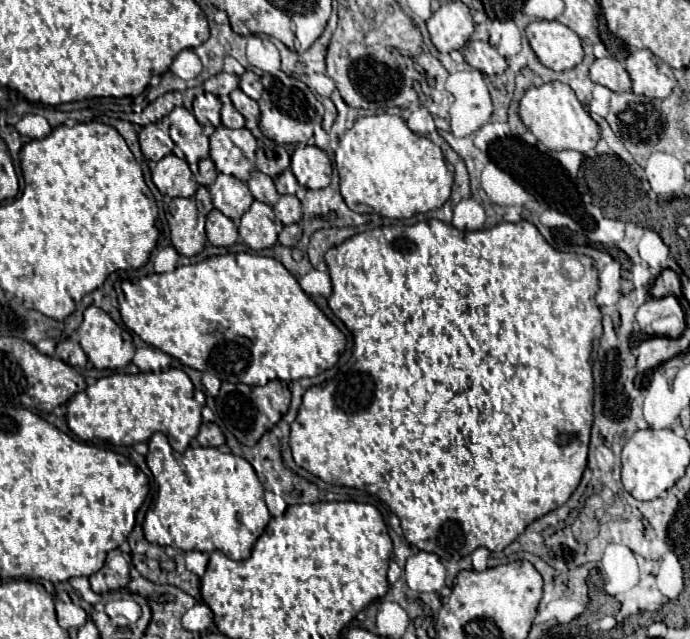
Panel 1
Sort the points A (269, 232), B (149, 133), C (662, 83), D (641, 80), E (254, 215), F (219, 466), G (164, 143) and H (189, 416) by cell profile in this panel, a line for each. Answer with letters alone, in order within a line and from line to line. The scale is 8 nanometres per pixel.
A E
B G
C D
F
H

